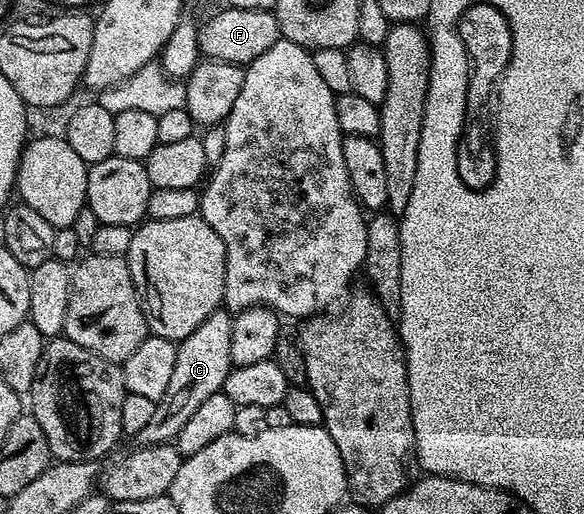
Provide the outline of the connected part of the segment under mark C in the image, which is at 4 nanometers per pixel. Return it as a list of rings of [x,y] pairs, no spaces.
[[[225,310],[208,314],[208,318],[204,322],[200,322],[200,326],[196,326],[196,330],[192,330],[192,334],[188,334],[188,338],[180,341],[176,350],[176,367],[173,368],[172,378],[168,381],[168,390],[164,390],[162,399],[157,401],[156,414],[152,414],[148,426],[144,430],[140,430],[140,434],[136,438],[139,445],[168,444],[177,441],[180,430],[184,430],[184,422],[188,422],[188,418],[192,418],[192,413],[205,400],[212,398],[212,394],[223,391],[225,379],[228,378],[232,369],[230,362],[231,350],[232,316],[231,313]]]

